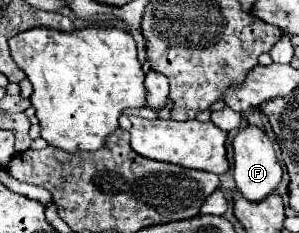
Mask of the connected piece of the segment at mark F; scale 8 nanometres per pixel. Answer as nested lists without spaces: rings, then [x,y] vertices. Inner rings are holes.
[[[255,126],[243,128],[233,138],[233,150],[235,150],[233,176],[235,176],[237,190],[243,194],[243,198],[247,198],[249,202],[261,202],[271,192],[277,190],[277,186],[281,182],[281,176],[283,176],[283,168],[277,160],[277,154],[273,150],[273,144],[271,144],[269,136],[261,128],[255,128]]]

